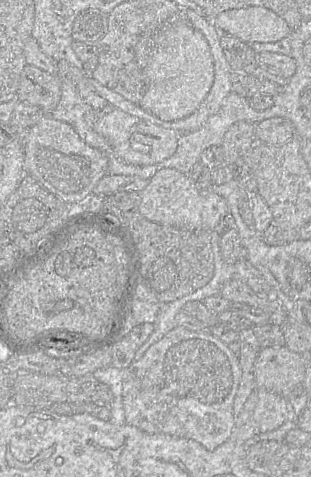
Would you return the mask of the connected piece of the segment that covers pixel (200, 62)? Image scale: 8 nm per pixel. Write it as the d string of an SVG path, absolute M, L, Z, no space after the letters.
M185 18L171 21L150 36L139 39L135 46L137 64L146 78L146 92L139 106L163 121L174 121L193 114L207 97L214 82L214 67L204 35Z

